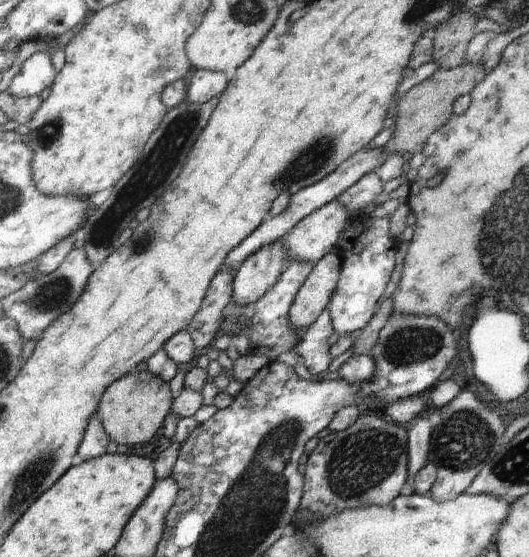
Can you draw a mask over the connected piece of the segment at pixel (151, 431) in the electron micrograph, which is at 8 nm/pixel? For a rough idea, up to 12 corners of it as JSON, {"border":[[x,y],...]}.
{"border":[[148,370],[112,383],[97,415],[112,441],[159,437],[173,404]]}

